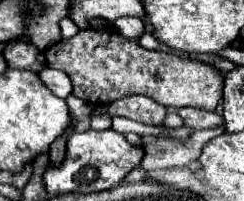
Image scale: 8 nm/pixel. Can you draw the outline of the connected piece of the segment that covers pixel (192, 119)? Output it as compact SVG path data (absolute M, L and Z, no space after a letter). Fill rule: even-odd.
M183 107L177 110L179 117L183 119L183 125L189 129L215 129L223 125L223 117L217 113L209 113L195 107Z

